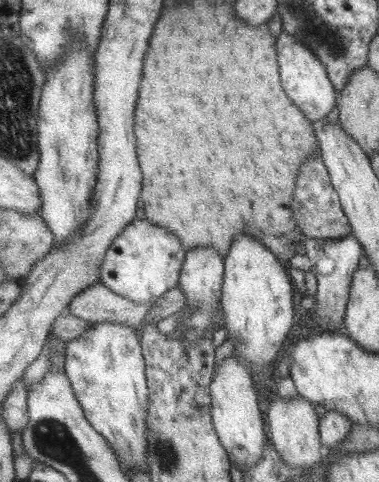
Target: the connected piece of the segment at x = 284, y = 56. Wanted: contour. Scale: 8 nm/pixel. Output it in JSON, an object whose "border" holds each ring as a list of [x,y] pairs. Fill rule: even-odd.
{"border":[[[282,32],[277,37],[277,41],[276,49],[278,49],[280,77],[282,77],[284,91],[308,118],[308,121],[314,124],[324,119],[336,105],[335,87],[328,77],[326,68],[320,64],[320,60],[311,52],[311,49],[297,41],[295,37]]]}

